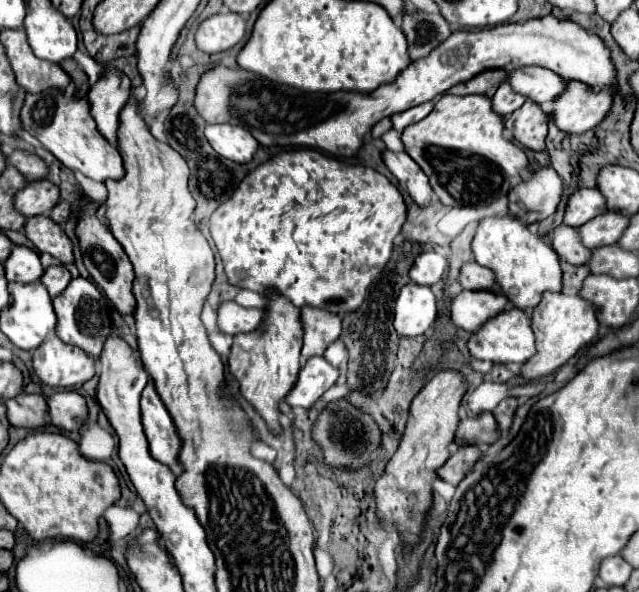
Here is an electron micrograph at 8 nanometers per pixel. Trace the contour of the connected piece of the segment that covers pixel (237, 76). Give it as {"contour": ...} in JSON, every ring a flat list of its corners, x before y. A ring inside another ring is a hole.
{"contour":[[540,17,526,23,504,23,490,29,456,31,446,41,442,41,428,57,422,61,412,61,396,81,380,85,372,93,336,91,336,93,306,93,288,85,272,83,256,73,244,69,214,67,200,77,196,89,196,109,206,119,206,123,230,123,248,129,260,145,306,145,312,149,322,149,336,157,352,157,358,153,364,135,384,117,406,111,420,103,432,101,444,95,450,87,464,83,476,73,488,69,520,69,526,65,546,67,560,77,566,77,566,91,554,101,552,119,564,133,580,135,596,129,608,117,614,101,616,87,616,67,612,65,610,49,604,41,582,29,568,19],[594,85,602,91,594,93]]}

